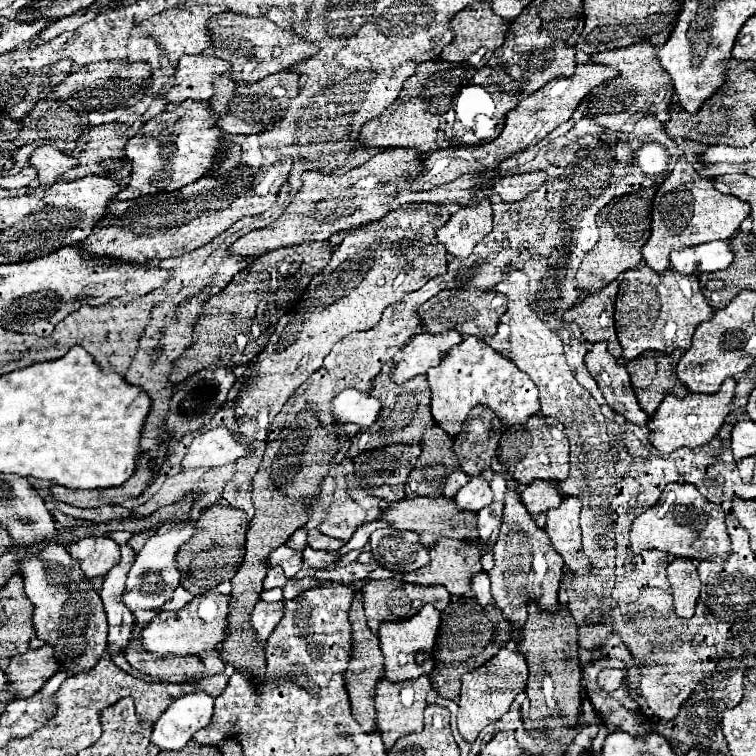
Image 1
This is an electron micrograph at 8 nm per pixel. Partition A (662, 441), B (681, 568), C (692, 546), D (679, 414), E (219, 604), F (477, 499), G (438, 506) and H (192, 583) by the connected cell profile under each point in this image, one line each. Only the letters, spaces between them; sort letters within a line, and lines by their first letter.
A D
B
C
E
F
G
H

